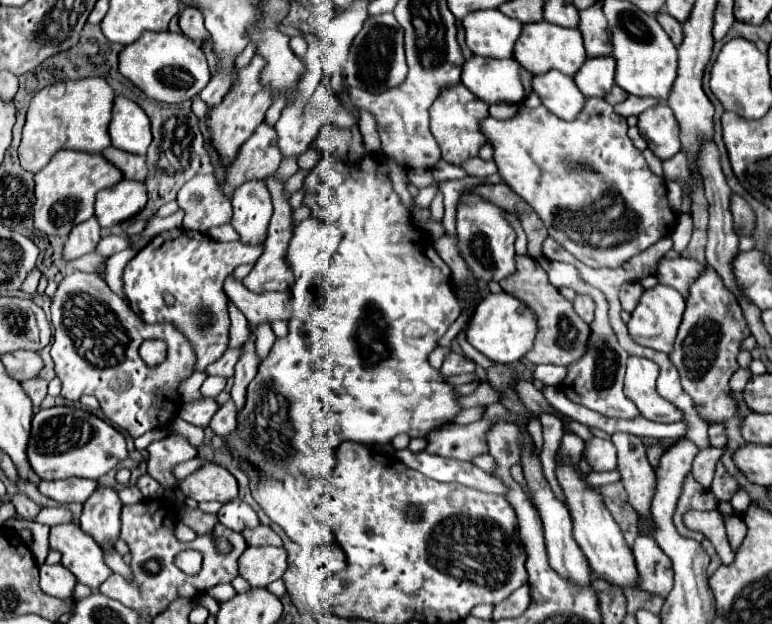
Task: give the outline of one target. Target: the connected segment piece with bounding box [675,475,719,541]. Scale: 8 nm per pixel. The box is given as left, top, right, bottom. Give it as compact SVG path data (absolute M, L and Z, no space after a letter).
M687 475L687 481L683 483L683 493L679 497L679 505L677 505L677 511L675 511L675 527L679 529L679 533L683 533L683 537L703 541L701 533L695 533L695 531L691 531L683 525L683 515L689 509L711 511L711 509L717 509L717 505L719 505L719 499L707 487L699 485L691 475Z

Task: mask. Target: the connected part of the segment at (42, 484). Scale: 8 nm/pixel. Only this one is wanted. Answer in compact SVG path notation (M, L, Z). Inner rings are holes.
M69 477L61 481L39 481L37 487L45 497L51 497L57 503L65 505L65 503L83 503L97 487L97 481L83 477Z

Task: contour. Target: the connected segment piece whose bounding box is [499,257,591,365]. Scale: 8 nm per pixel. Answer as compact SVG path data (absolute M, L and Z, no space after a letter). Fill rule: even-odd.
M517 257L515 259L515 273L509 275L507 279L499 281L499 285L519 297L521 301L527 301L527 305L531 305L531 309L537 313L537 339L535 339L535 347L525 355L527 361L531 361L533 365L541 365L541 363L551 363L551 365L569 365L571 361L579 359L585 353L587 347L587 337L589 337L589 325L573 311L571 301L567 301L557 287L553 287L547 279L547 273L543 271L543 267L531 259L531 257Z

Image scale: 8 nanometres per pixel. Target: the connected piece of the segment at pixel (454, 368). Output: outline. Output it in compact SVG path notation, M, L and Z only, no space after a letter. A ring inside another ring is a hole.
M447 353L445 361L443 361L443 367L441 367L441 373L447 377L447 375L457 375L457 373L473 373L475 371L475 363L463 355L457 355L457 353Z

